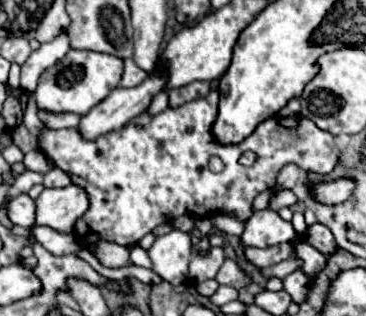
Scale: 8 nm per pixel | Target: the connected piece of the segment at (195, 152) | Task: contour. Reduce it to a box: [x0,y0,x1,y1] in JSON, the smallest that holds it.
[40,90,340,248]

